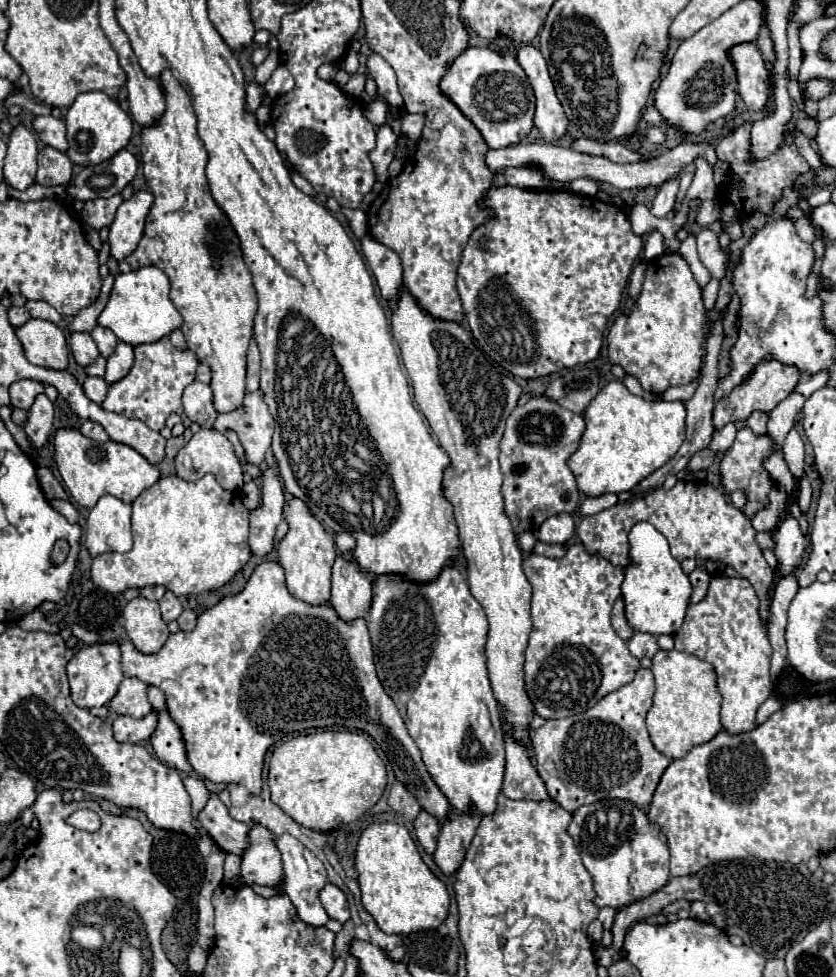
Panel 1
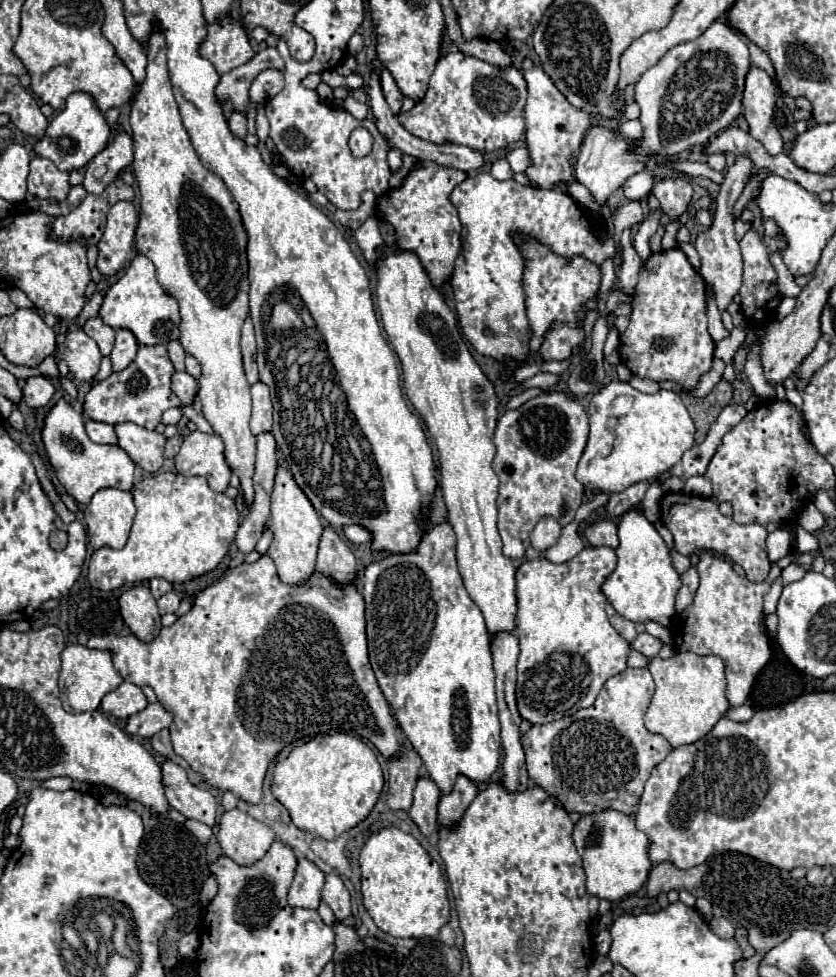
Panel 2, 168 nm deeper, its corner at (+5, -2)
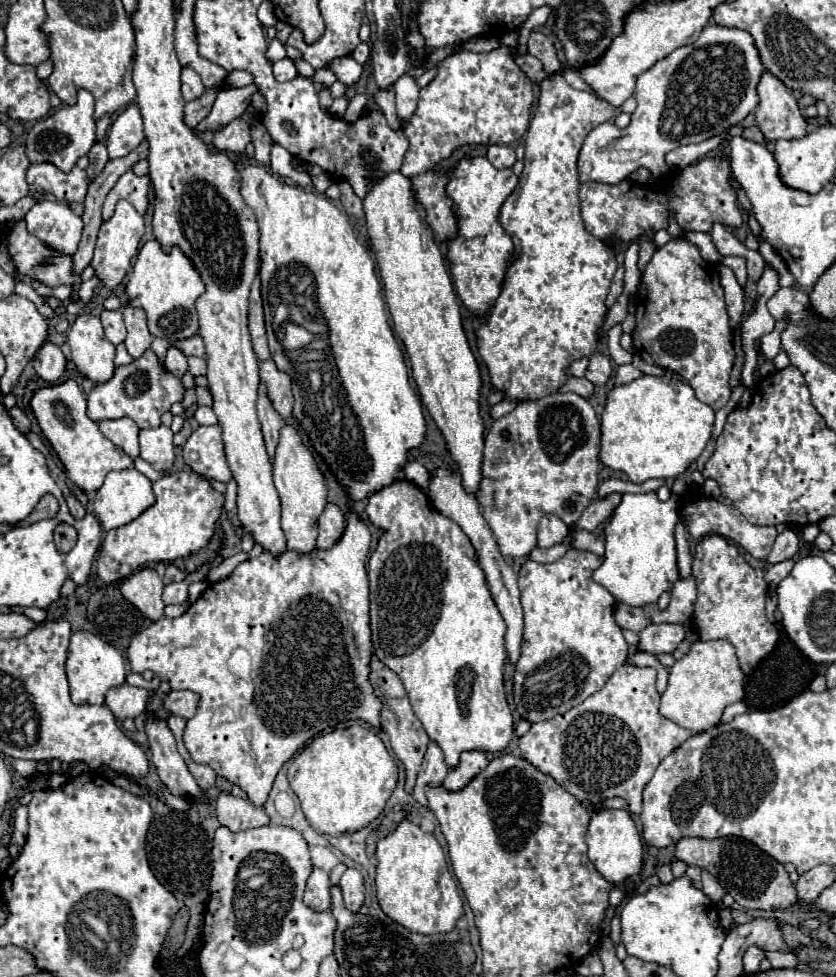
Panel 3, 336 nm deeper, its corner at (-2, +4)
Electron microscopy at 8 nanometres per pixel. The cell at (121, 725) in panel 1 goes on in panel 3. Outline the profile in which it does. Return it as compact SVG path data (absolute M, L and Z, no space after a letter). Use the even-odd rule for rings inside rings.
M181 690L181 692L169 692L167 698L163 700L161 708L169 714L169 716L181 716L185 720L189 720L195 714L197 708L197 694L189 692L189 690Z

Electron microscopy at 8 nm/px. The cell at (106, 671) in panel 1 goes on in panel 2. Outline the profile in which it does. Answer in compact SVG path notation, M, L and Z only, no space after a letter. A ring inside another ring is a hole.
M68 644L62 652L62 670L60 670L60 700L62 706L72 712L88 712L100 706L100 700L116 690L122 682L122 676L112 666L112 656L104 650L92 650L82 644Z

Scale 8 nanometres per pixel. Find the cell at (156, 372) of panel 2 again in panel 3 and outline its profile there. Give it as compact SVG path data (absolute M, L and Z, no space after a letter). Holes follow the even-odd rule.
M149 348L139 360L127 366L115 368L111 380L97 384L87 398L87 416L95 422L107 418L131 418L139 428L157 428L161 424L161 414L169 412L175 402L181 402L185 388L177 376L167 372L159 362L155 352Z

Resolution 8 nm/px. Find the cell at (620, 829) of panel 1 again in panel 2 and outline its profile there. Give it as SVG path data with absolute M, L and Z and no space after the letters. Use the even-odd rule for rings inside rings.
M604 810L582 816L574 826L574 844L584 860L586 890L592 896L606 898L610 902L634 894L646 882L652 862L648 858L648 838L634 826L634 818L618 810Z

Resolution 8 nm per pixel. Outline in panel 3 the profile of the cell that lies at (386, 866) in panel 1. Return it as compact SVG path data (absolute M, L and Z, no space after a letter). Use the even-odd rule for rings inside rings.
M403 820L395 832L377 844L377 900L381 910L401 926L417 934L451 932L463 914L463 902L457 884L449 874L443 848L433 834L423 832L417 824Z

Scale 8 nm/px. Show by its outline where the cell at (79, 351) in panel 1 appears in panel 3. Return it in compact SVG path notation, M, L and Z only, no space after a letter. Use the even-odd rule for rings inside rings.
M79 316L67 332L73 362L81 374L91 382L105 382L113 376L115 346L105 338L101 320L97 316Z

